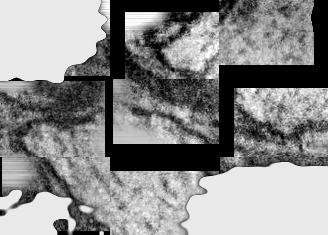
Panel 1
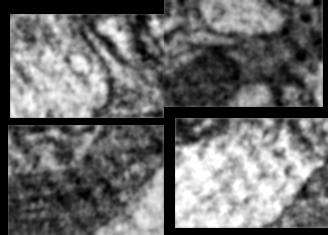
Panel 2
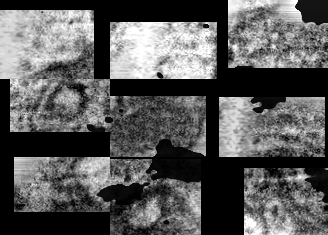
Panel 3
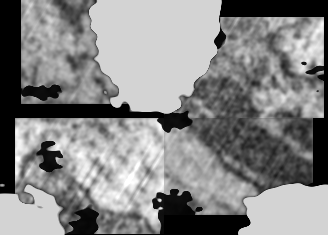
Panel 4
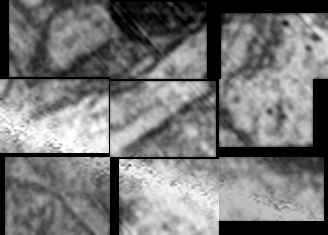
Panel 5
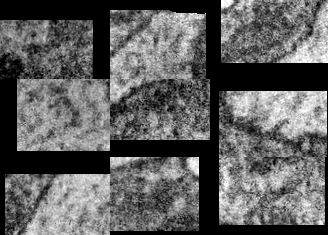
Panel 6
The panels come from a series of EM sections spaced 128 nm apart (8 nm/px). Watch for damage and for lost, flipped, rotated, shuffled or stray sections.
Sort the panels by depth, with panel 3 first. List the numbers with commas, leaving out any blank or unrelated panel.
3, 6, 4, 2, 1, 5

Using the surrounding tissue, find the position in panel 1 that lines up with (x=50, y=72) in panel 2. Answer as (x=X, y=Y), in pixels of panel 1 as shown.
(x=271, y=12)

